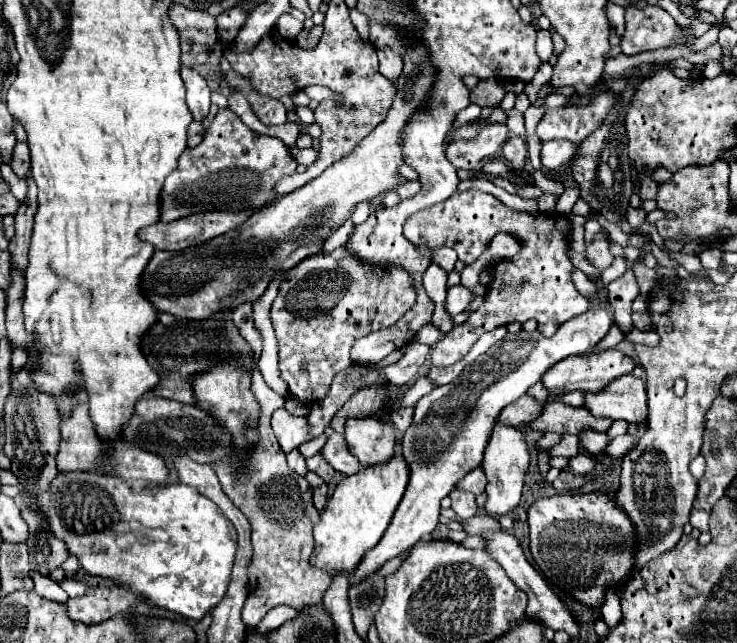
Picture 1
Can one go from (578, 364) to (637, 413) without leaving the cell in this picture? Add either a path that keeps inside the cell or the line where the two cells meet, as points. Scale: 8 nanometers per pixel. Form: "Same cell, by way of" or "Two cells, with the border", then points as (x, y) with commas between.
Two cells, with the border (584, 393), (599, 393), (601, 390), (606, 390), (608, 388), (608, 383), (615, 381), (617, 378), (620, 378), (621, 376), (632, 374)

